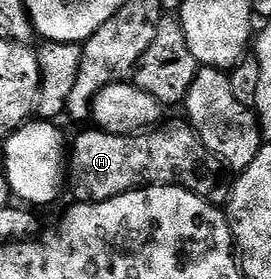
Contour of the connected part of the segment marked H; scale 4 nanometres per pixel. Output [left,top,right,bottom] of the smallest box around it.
[69,120,233,205]

